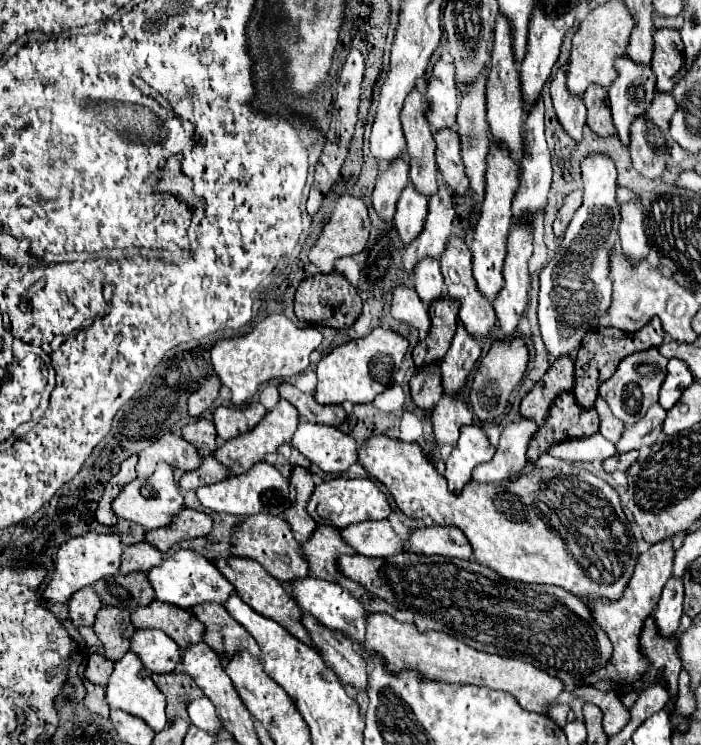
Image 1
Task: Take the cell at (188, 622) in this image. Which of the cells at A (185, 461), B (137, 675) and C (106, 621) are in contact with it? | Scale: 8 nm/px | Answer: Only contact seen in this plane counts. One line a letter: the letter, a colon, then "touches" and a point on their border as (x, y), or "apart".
A: apart
B: apart
C: touches (131, 621)

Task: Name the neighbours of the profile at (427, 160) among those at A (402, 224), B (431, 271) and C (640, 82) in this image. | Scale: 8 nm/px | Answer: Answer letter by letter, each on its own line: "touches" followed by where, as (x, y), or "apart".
A: touches (418, 189)
B: apart
C: apart

